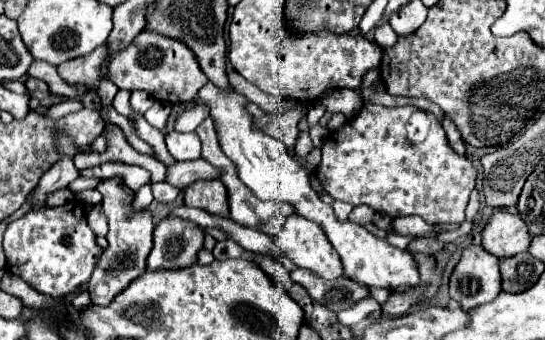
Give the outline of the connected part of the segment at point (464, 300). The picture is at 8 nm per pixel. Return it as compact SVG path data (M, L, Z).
M468 245L462 251L462 257L450 275L450 297L456 299L464 311L470 311L474 307L494 301L500 291L502 289L500 289L498 257L490 255L482 245Z

